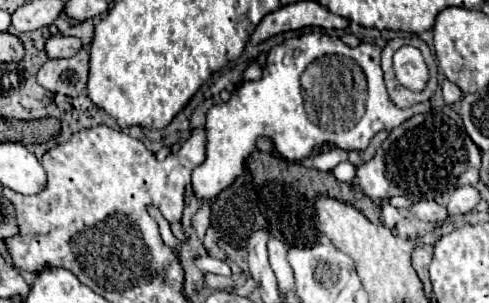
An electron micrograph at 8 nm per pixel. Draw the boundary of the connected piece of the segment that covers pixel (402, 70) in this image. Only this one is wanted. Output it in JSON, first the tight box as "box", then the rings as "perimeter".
{"box":[393,46,429,90],"perimeter":[[[403,46],[393,55],[393,68],[396,78],[402,86],[409,90],[423,90],[425,88],[429,71],[423,56],[413,46]]]}

